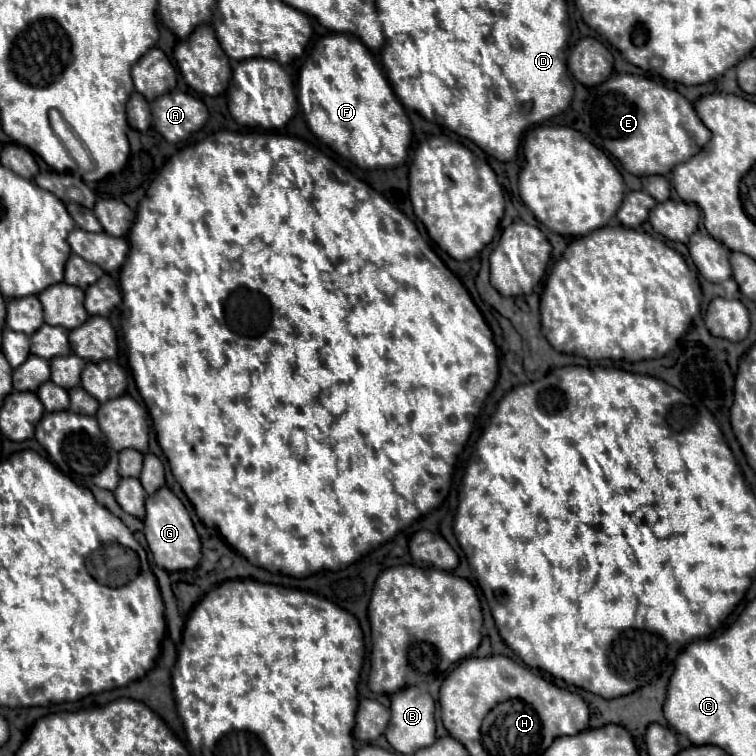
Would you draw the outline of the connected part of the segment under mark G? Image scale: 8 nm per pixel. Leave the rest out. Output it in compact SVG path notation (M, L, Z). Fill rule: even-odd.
M157 490L155 494L147 496L145 500L147 514L145 514L145 538L149 544L149 550L153 552L153 560L157 566L177 572L177 570L193 570L199 564L201 558L201 542L193 528L193 522L189 518L187 508L183 502L169 490Z

